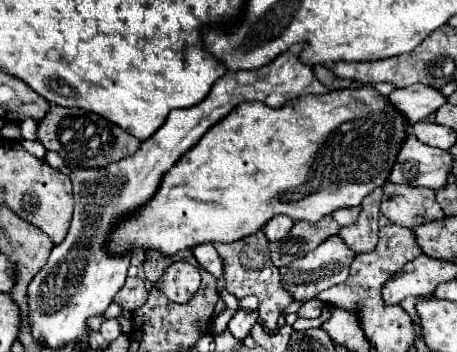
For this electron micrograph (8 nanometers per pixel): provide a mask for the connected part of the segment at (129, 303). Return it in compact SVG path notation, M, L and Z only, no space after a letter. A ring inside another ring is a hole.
M127 278L125 286L117 292L115 302L123 308L123 310L137 310L141 304L145 304L147 300L147 286L141 278Z

